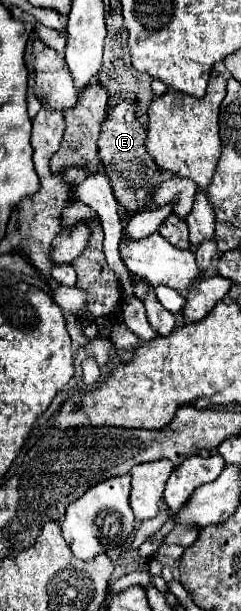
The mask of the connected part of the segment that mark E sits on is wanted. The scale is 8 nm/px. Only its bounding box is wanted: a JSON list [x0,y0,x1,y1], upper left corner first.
[99,103,157,215]

